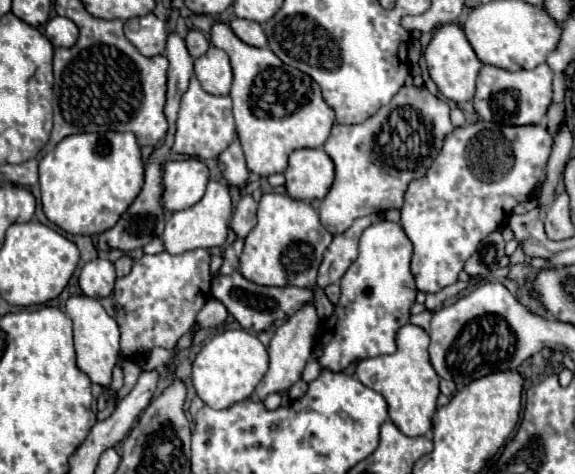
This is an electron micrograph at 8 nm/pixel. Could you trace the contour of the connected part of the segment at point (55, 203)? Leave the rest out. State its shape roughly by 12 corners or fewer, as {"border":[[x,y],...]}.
{"border":[[132,132],[72,134],[40,162],[68,234],[112,228],[144,184]]}

